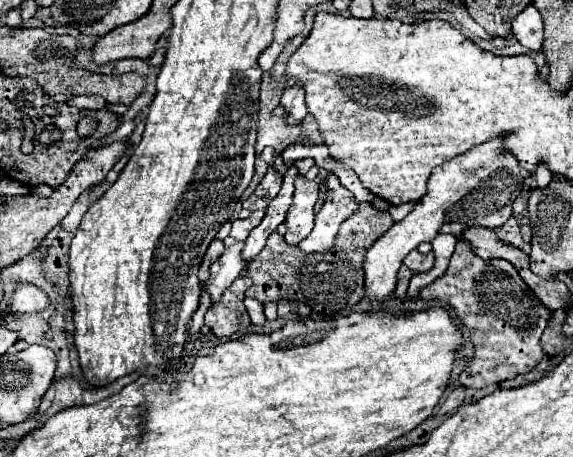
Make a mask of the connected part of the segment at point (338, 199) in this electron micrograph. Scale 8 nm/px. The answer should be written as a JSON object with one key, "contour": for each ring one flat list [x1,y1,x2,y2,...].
{"contour":[[328,173,324,205,322,205,320,213,316,215,312,233,304,241,300,241,298,247,304,253,330,251,334,247,340,223,344,219,348,219,354,213,354,209,358,209,358,201,354,199,354,195,340,185,340,181,334,173]]}

